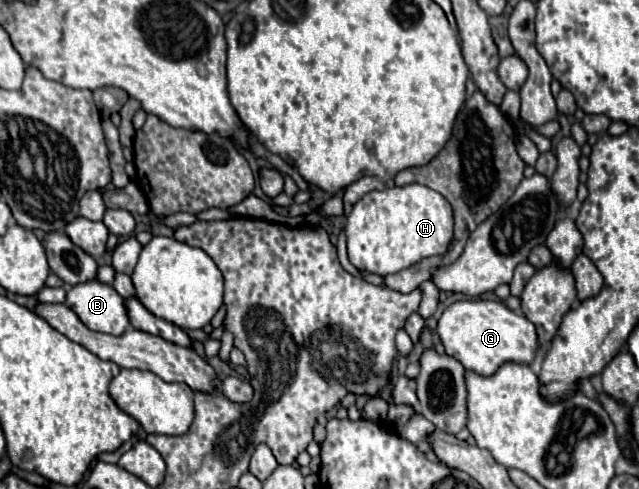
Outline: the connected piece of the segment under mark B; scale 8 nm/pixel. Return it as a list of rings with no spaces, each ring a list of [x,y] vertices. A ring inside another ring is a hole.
[[[98,280],[82,282],[66,292],[66,302],[80,322],[96,332],[120,336],[130,326],[124,298],[108,284]]]

